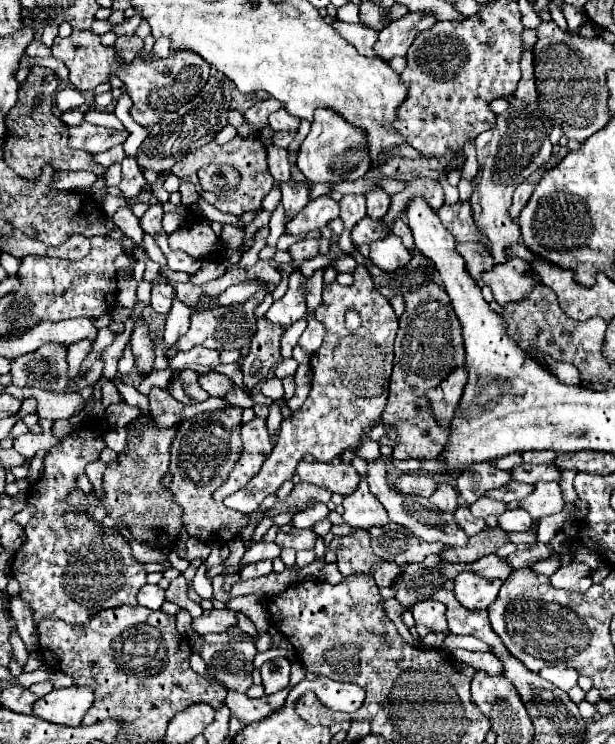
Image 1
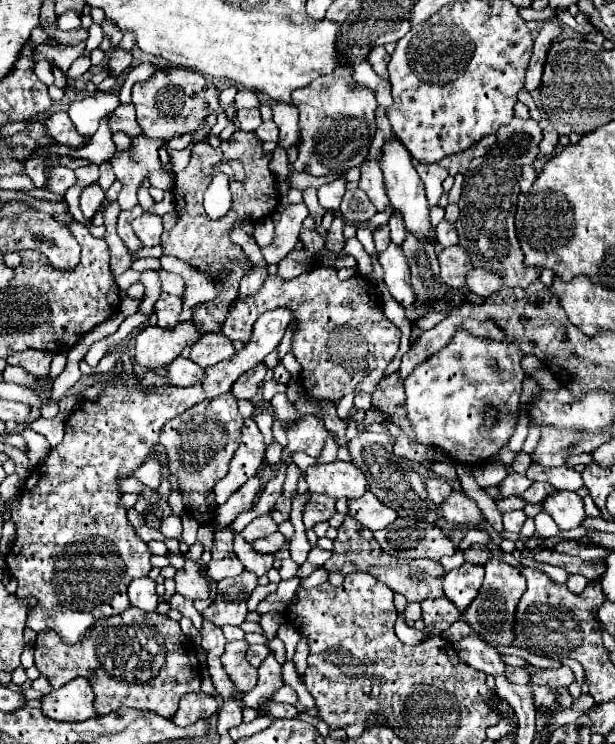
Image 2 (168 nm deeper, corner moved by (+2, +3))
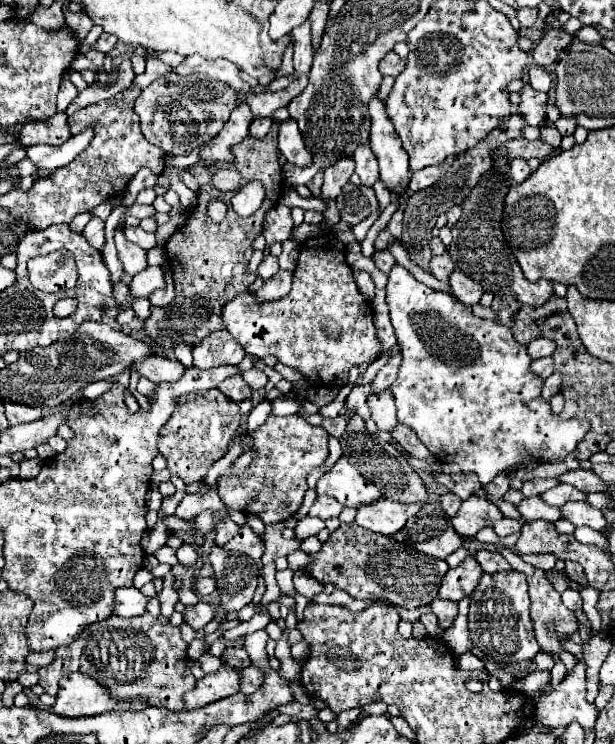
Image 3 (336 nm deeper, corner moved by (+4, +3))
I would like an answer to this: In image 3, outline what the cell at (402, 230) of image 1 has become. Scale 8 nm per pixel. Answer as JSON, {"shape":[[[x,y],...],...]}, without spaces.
{"shape":[[[397,210],[397,212],[391,216],[389,224],[387,224],[387,232],[389,232],[391,236],[395,236],[397,240],[401,238],[401,220],[403,220],[403,210]]]}

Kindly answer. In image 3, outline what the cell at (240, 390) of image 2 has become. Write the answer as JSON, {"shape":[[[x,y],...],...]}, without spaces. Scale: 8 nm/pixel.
{"shape":[[[231,376],[231,378],[223,380],[223,384],[219,384],[219,390],[221,390],[225,396],[231,396],[231,400],[235,400],[235,402],[247,400],[247,398],[251,398],[251,394],[253,394],[251,386],[243,380],[243,376]]]}

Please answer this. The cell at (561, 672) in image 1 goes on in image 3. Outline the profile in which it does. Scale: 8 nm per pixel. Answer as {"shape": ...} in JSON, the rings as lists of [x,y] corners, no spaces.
{"shape":[[[539,651],[537,653],[537,655],[534,658],[534,661],[537,665],[536,670],[539,670],[539,671],[551,671],[551,669],[555,664],[552,656],[543,651]]]}

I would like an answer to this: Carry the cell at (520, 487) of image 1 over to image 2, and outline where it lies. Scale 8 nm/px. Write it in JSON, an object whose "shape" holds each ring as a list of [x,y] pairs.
{"shape":[[[533,482],[533,486],[529,490],[525,490],[521,496],[531,502],[531,504],[541,504],[545,500],[545,496],[549,496],[551,492],[555,492],[555,488],[551,484],[543,484],[543,482]]]}

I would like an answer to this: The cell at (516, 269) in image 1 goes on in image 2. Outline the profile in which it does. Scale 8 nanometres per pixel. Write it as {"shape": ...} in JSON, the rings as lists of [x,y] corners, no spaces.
{"shape":[[[477,268],[477,270],[469,272],[469,276],[465,276],[465,286],[467,286],[469,292],[487,298],[493,292],[503,288],[503,280],[493,272],[485,272],[485,270]]]}

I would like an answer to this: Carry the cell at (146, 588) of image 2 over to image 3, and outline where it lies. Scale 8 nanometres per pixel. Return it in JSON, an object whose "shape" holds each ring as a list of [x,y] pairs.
{"shape":[[[135,586],[117,588],[117,592],[115,592],[115,612],[113,614],[123,616],[123,618],[139,616],[147,610],[147,602],[149,602],[149,598]]]}

